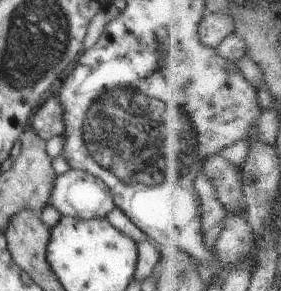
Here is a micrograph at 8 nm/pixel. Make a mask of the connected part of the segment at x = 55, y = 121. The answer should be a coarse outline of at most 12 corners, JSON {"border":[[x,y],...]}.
{"border":[[59,96],[36,108],[32,130],[45,141],[65,131]]}

